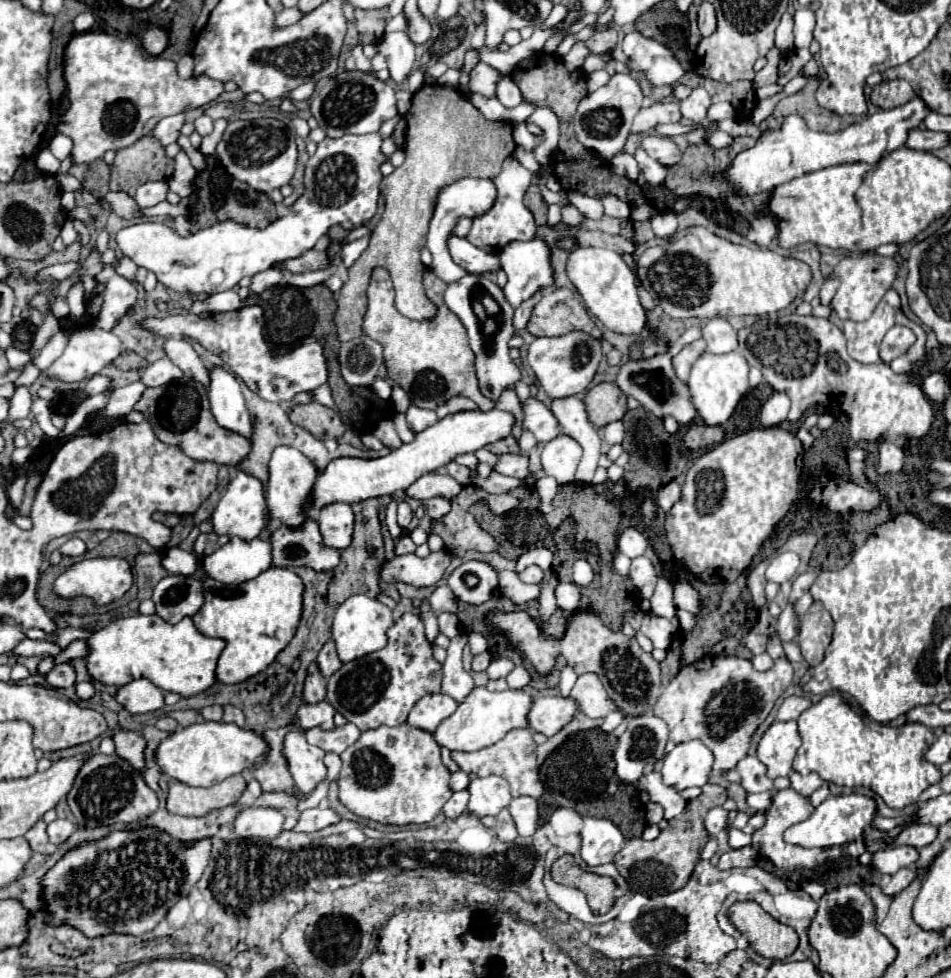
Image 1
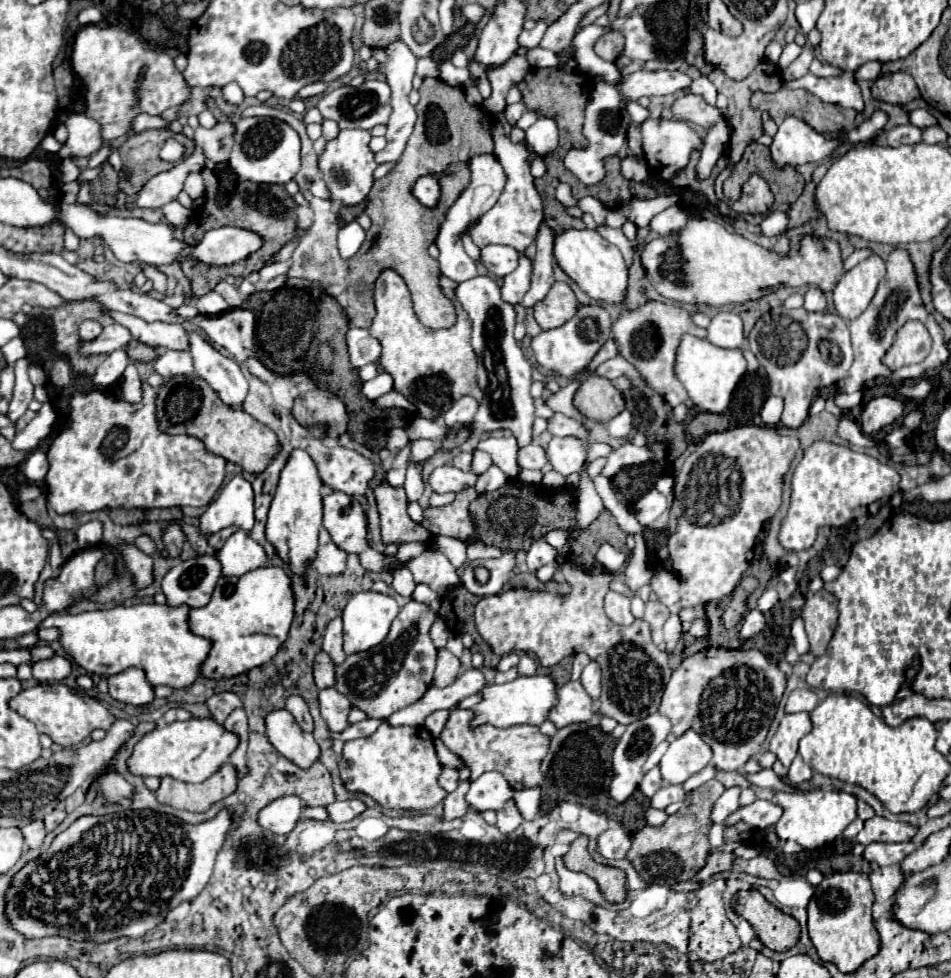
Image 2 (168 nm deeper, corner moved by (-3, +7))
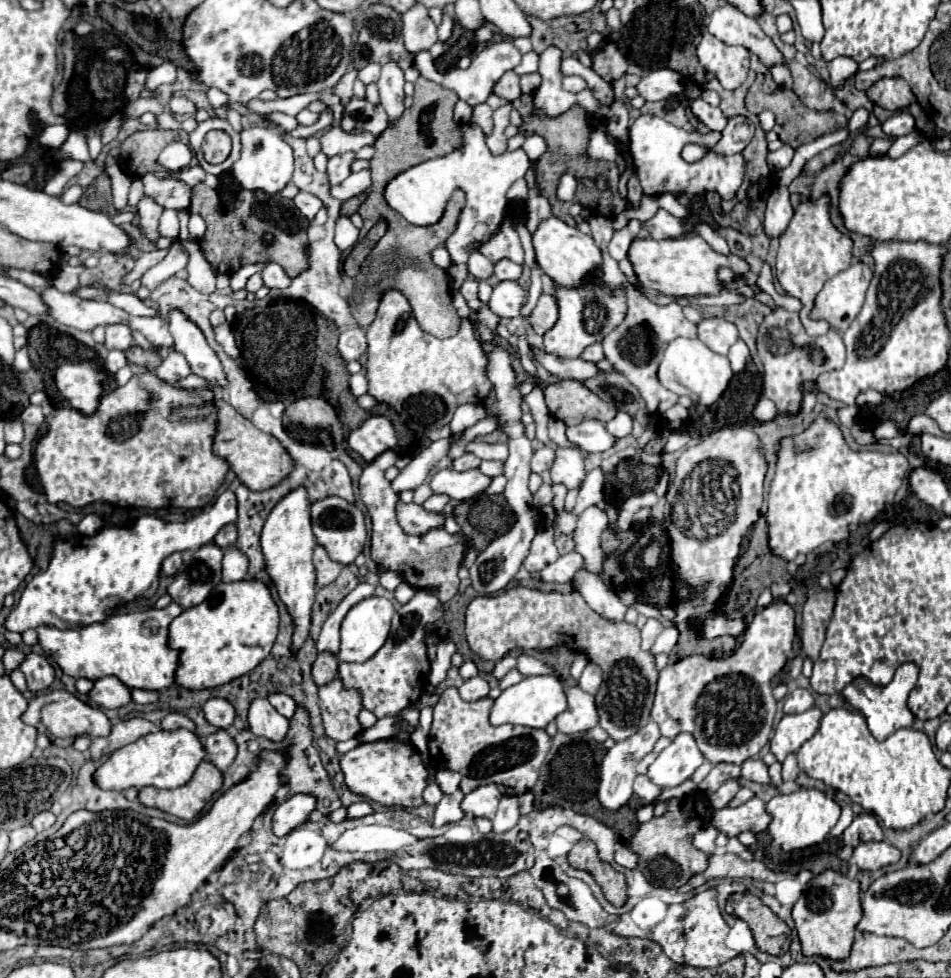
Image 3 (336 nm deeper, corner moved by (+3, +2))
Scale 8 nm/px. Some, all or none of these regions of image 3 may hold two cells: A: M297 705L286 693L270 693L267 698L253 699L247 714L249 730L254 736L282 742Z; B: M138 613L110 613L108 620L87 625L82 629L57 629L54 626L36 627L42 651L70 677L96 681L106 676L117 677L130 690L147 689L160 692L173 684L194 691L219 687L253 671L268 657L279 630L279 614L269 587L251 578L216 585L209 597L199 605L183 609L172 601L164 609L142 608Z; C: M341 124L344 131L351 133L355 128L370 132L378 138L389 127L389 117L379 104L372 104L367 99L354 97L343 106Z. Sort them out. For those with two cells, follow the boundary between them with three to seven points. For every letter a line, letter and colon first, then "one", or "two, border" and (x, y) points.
A: two, border (267, 698), (277, 710), (288, 720)
B: two, border (183, 609), (169, 623), (167, 629), (167, 644), (177, 652), (174, 683)
C: one

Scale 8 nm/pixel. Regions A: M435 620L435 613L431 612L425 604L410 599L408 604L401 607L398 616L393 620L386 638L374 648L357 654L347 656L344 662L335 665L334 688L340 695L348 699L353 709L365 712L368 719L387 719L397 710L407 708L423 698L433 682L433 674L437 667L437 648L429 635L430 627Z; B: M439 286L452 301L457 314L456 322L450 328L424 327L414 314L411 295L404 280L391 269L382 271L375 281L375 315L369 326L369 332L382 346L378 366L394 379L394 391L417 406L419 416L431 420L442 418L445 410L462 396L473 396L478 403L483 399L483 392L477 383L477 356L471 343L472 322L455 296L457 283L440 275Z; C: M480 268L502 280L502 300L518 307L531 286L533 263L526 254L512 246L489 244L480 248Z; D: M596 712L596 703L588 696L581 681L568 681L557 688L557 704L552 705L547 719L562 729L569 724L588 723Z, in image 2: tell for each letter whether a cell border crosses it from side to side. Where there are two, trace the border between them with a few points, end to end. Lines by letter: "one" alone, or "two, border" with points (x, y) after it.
A: one
B: one
C: two, border (519, 252), (516, 266), (502, 279)
D: one

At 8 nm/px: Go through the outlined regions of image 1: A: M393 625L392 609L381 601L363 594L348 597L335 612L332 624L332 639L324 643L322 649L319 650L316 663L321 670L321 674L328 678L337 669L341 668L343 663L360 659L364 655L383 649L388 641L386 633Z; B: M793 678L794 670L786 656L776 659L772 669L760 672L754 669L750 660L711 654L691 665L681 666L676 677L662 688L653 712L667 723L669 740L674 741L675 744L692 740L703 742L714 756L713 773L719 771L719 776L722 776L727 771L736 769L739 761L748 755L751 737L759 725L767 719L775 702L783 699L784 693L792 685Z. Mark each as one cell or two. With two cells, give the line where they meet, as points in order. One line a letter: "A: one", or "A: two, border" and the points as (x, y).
A: two, border (332, 637), (336, 653), (342, 663)
B: one

